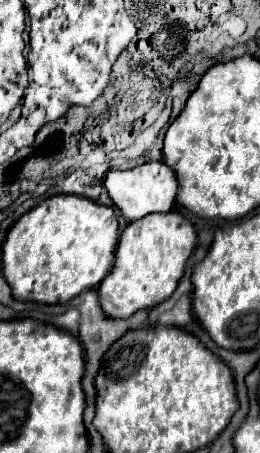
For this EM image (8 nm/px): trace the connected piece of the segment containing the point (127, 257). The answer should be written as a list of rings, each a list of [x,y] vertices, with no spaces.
[[[179,212],[151,214],[131,222],[117,244],[115,268],[99,284],[99,302],[109,318],[129,318],[137,310],[155,308],[177,288],[185,264],[195,250],[197,234],[193,224]]]

